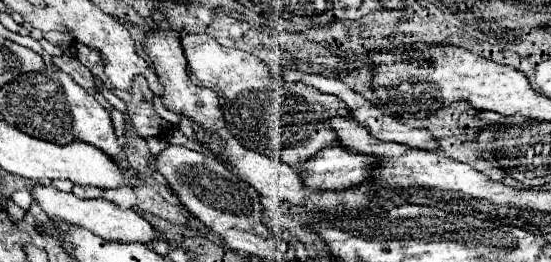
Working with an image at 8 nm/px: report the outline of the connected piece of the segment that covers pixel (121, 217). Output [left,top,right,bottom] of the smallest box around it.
[31,183,157,243]

